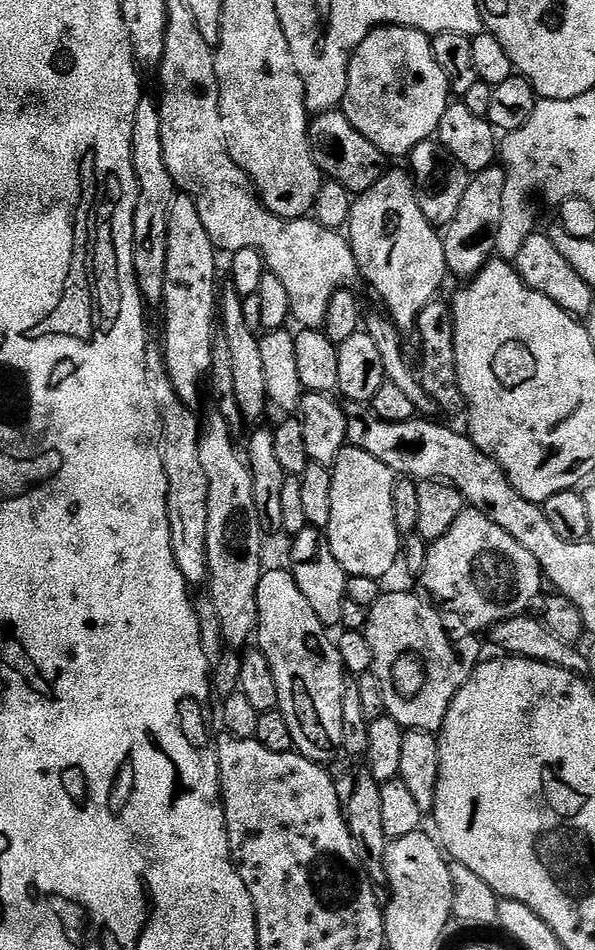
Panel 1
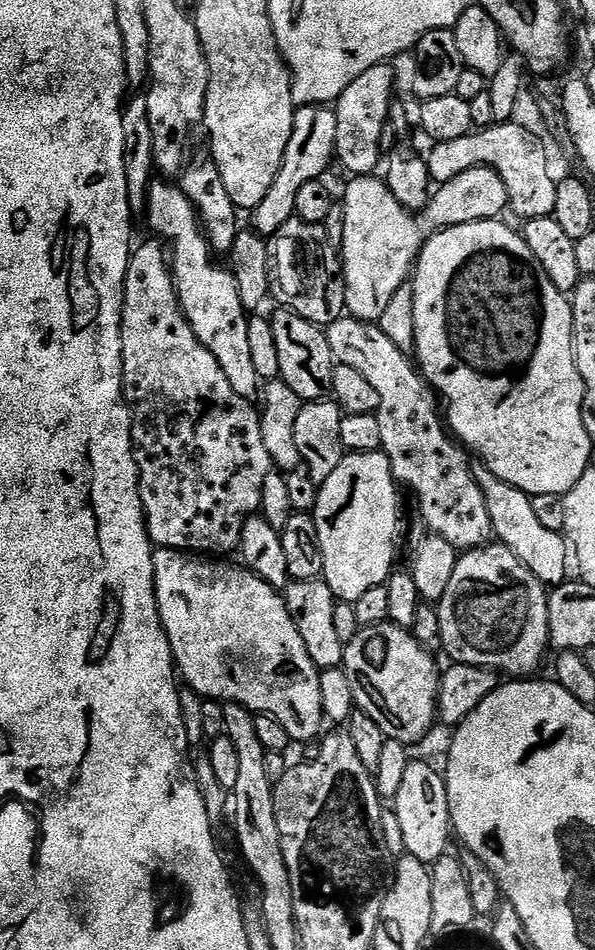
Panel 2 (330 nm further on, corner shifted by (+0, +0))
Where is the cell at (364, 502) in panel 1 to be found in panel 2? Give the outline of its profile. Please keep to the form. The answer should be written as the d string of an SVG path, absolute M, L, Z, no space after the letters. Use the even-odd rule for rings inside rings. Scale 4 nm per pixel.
M350 452L345 455L344 459L340 461L340 465L334 470L334 474L330 474L330 478L326 478L320 484L320 493L318 494L318 502L316 503L316 511L314 513L316 518L316 525L318 526L318 542L320 543L320 553L322 554L322 562L324 563L324 575L323 580L330 586L330 590L336 595L337 601L340 602L355 602L358 598L362 598L362 594L366 594L366 590L374 590L381 587L387 581L388 577L392 575L394 571L394 565L392 565L392 559L396 556L396 523L402 520L402 514L400 518L400 500L396 497L396 491L398 491L398 485L395 478L392 477L392 467L390 462L384 457L384 453L379 452Z

